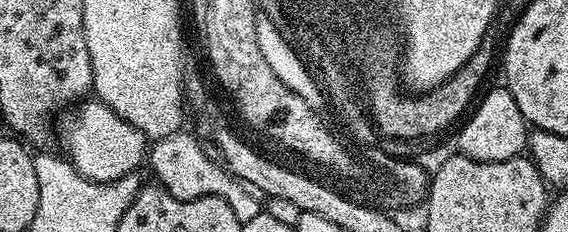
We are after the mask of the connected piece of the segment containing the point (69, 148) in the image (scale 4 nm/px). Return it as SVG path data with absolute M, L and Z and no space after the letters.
M85 99L72 111L72 117L64 125L64 149L67 160L72 166L91 181L117 181L127 175L135 173L146 161L146 138L142 131L138 131L126 119L122 119L117 113L99 99Z

